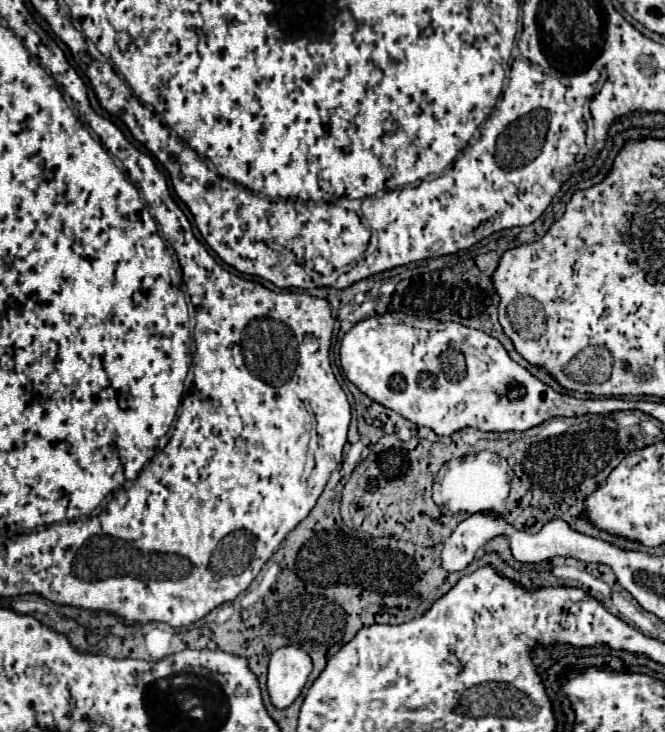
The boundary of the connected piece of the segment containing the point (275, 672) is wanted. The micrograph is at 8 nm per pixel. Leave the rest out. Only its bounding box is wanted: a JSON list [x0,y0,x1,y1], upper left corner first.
[268,646,312,708]

